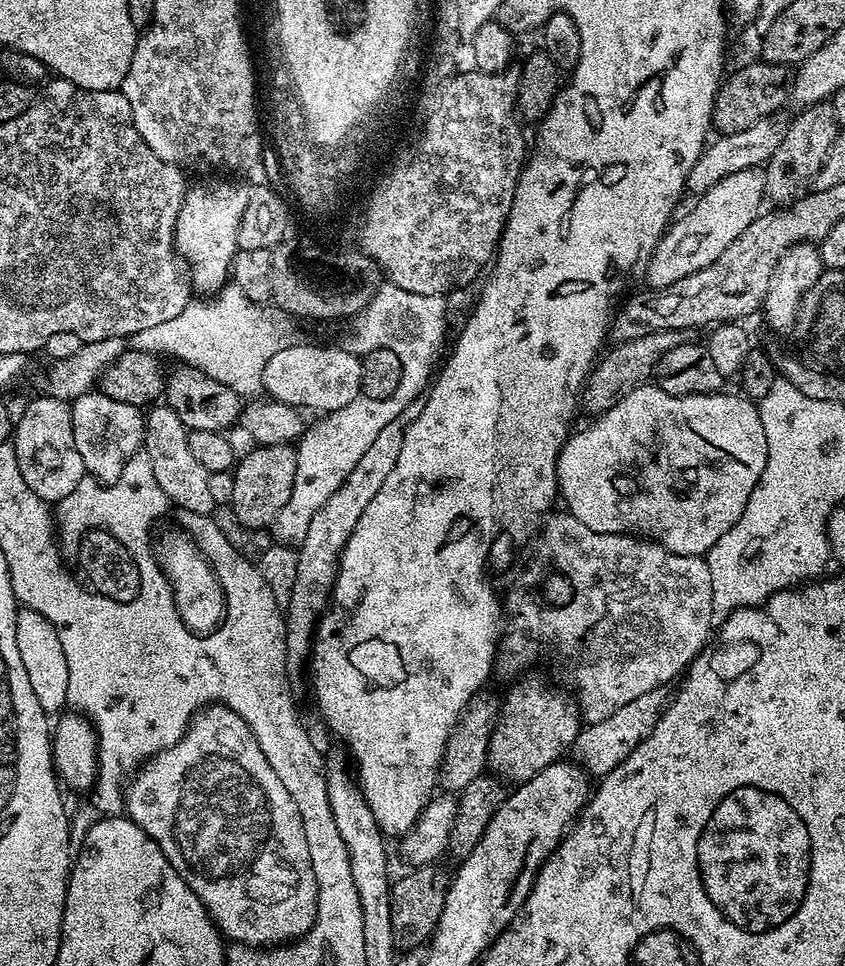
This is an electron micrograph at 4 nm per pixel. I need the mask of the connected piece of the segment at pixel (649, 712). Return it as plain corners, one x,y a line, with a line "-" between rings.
667,687
650,690
639,698
634,698
634,702
626,702
622,710
614,710
610,718
602,718
602,722
581,727
570,749
571,759
579,764
589,777
602,778
610,774
610,770
621,764
658,722
660,713
664,711
670,699
668,691

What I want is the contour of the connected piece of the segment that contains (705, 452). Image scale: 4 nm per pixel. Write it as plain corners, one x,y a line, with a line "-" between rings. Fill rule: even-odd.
645,382
634,389
618,406
601,412
584,429
573,431
568,441
562,446
558,454
556,467
556,487
559,499
564,500
563,507
578,522
590,526
590,530
598,530
606,534
636,534
660,544
666,550
683,556
704,556
742,518
742,510
746,510
746,502
750,502
750,494
754,486
758,486
758,478
762,478
762,470
766,466
766,430
762,430
760,409
751,399
743,395
731,396
728,390
711,392
710,394
690,394
689,396
675,396
666,394
666,390
656,387
655,383

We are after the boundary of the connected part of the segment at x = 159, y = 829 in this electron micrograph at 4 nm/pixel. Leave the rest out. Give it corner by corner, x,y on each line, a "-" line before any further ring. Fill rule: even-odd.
208,706
195,713
184,737
166,751
153,756
131,777
124,793
124,808
128,819
134,821
142,830
146,830
146,834
150,834
150,838
158,842
170,866
174,866
174,870
178,870
186,886
194,890
194,894
202,902
202,906
208,911
212,921
229,941
253,946
280,946
285,942
299,940
310,930
316,917
318,890
314,870
310,866
310,850
306,847
306,830
302,830
302,818
290,794
286,794
286,786
282,786
282,782
278,782
278,774
270,770
270,762
266,762
258,742
253,738
251,730
238,713
223,706

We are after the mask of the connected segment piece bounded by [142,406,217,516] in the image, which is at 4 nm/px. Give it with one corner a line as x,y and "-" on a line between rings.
152,406
147,409
142,448
150,456
150,464
158,486
177,506
207,516
217,504
210,496
209,472
200,465
198,458
194,458
194,454
190,454
188,434
189,429
184,427
174,410
166,406

